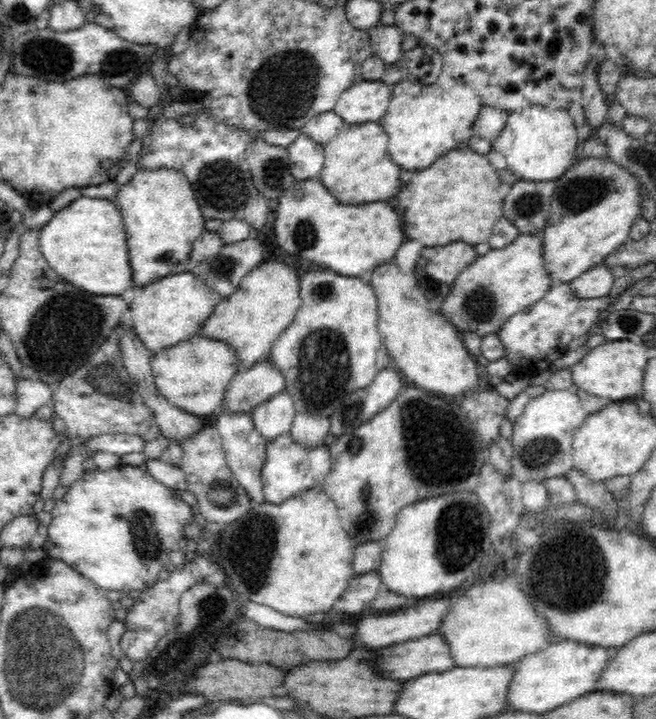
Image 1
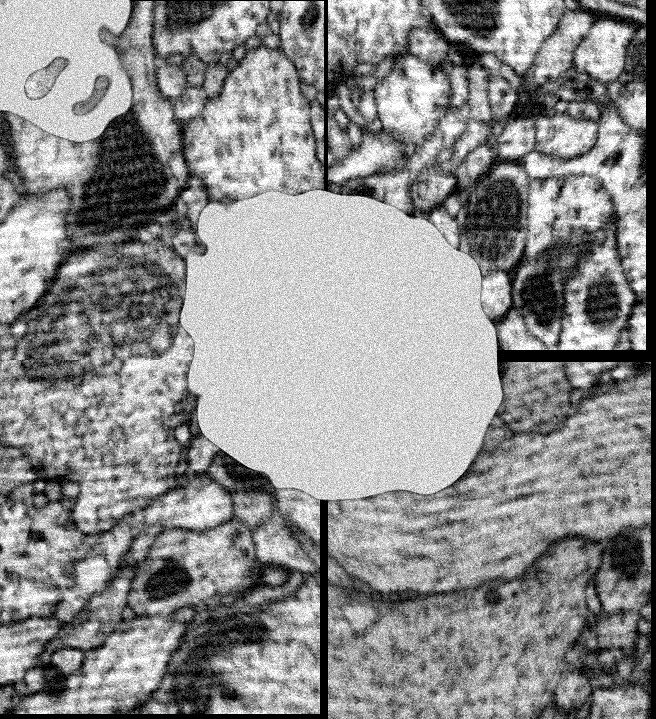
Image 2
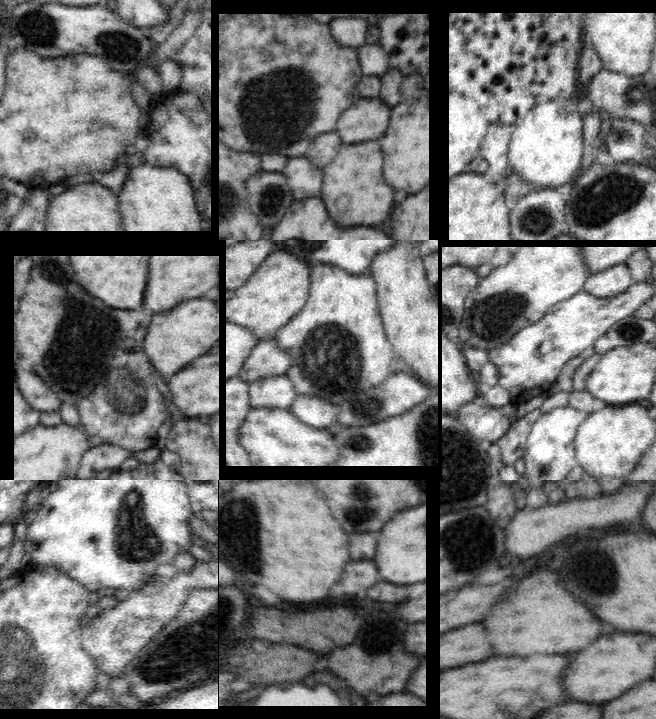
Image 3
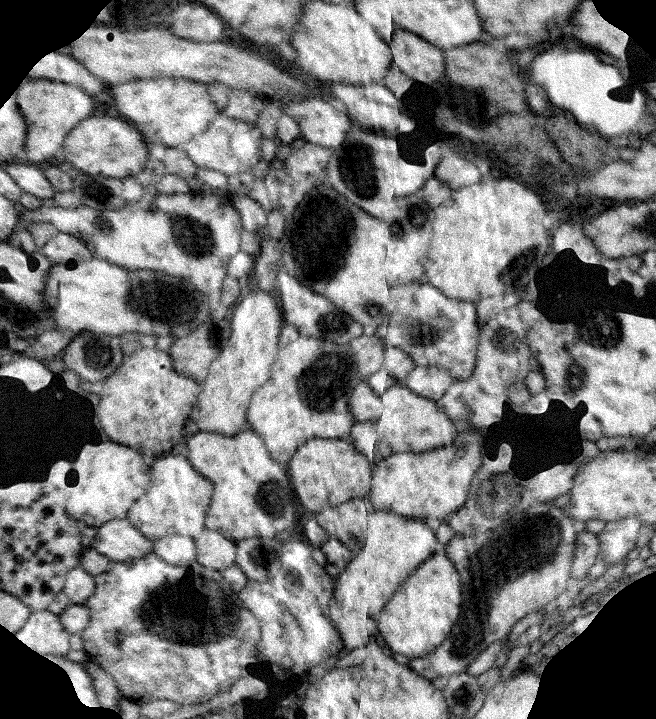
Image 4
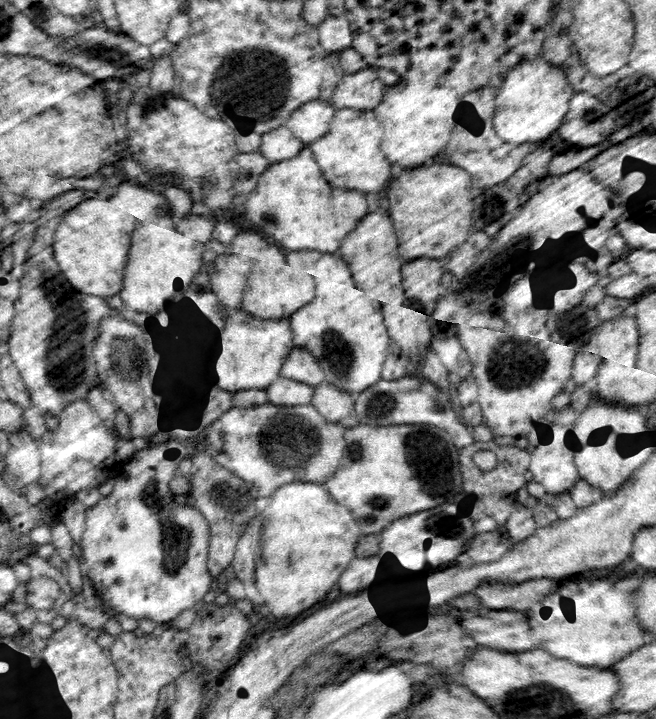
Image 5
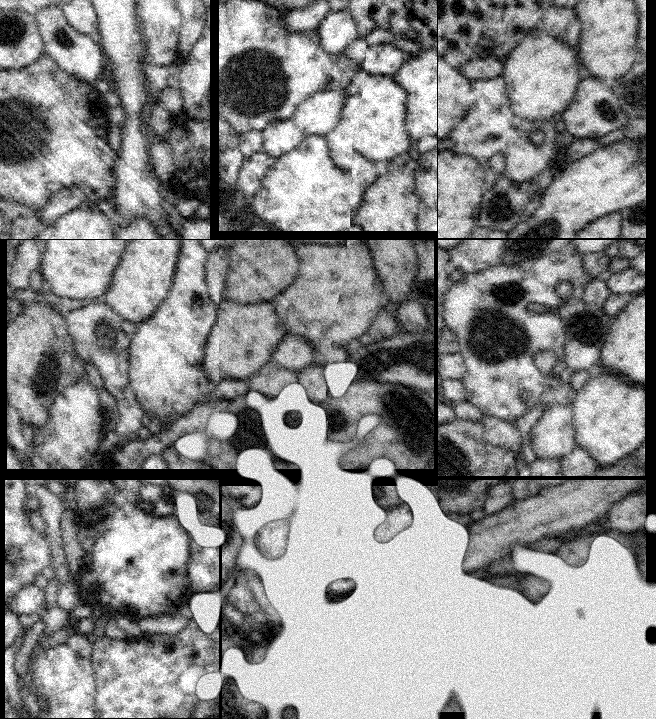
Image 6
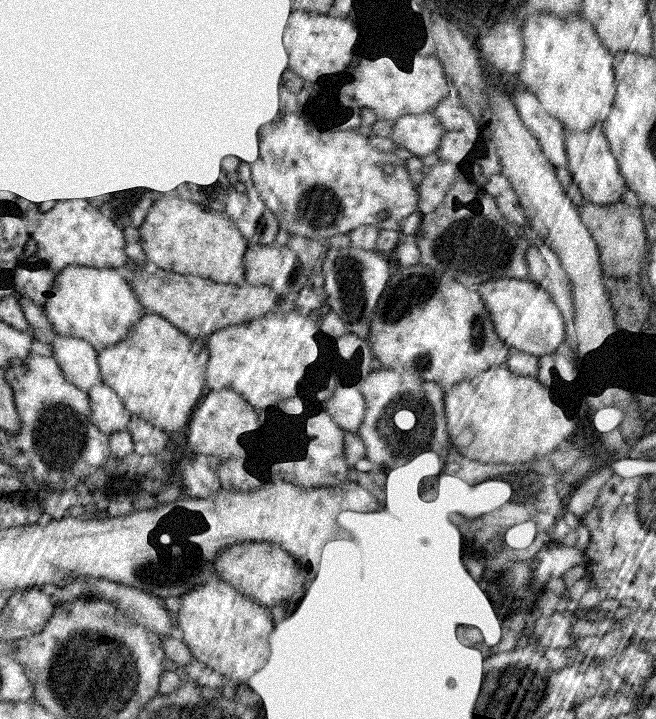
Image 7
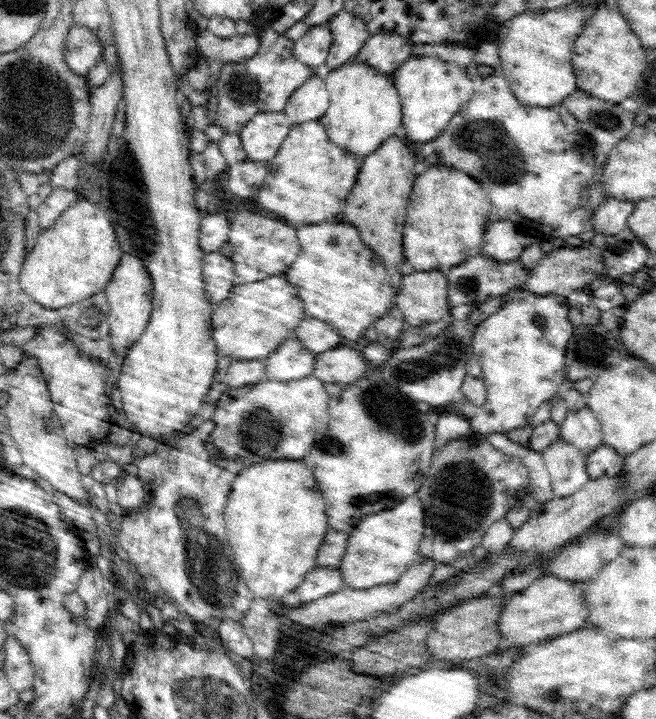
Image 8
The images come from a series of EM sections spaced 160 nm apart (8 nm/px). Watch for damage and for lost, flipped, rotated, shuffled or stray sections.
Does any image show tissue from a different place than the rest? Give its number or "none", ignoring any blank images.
2

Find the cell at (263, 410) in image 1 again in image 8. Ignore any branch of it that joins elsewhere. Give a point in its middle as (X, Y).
(292, 361)

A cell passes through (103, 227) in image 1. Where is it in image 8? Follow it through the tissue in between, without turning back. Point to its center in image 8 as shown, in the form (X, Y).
(77, 258)

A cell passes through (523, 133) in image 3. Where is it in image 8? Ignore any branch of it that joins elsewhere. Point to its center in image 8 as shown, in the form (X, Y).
(535, 45)

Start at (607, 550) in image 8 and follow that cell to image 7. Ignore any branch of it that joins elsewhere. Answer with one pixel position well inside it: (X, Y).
(549, 131)

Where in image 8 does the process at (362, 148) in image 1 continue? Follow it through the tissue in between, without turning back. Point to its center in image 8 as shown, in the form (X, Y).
(363, 109)

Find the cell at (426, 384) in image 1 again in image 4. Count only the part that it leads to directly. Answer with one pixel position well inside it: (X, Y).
(232, 381)

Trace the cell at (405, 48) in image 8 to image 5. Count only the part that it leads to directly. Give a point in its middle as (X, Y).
(362, 90)

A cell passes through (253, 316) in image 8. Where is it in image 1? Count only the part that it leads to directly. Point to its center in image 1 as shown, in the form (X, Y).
(194, 377)

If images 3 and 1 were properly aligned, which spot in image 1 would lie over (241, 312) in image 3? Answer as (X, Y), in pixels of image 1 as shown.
(235, 320)

